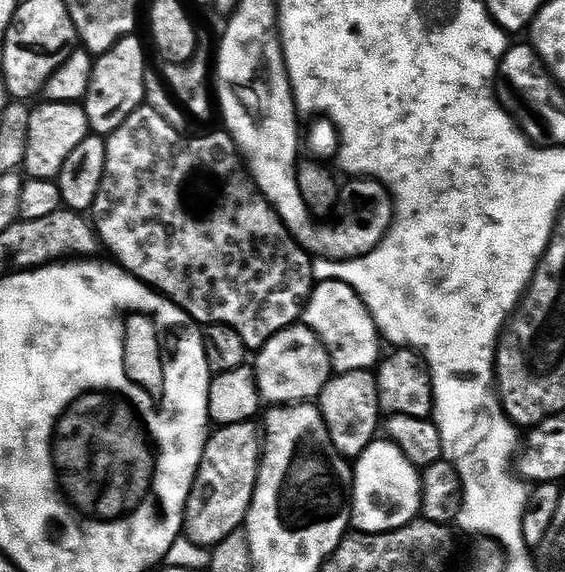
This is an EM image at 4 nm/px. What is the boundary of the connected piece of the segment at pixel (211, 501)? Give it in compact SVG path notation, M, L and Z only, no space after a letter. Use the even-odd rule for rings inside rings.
M244 421L211 432L186 504L184 537L191 546L215 547L245 526L260 464L260 431L253 425Z

